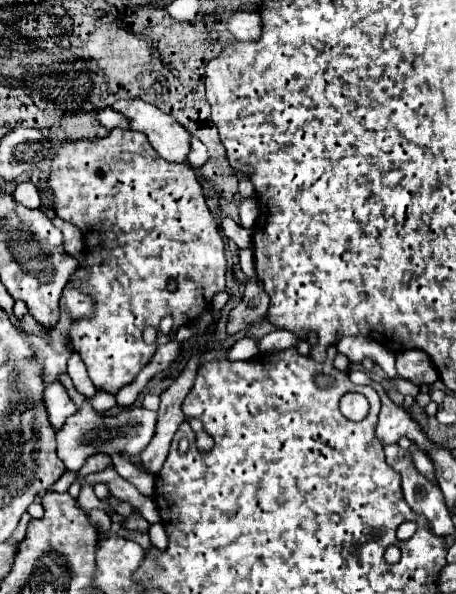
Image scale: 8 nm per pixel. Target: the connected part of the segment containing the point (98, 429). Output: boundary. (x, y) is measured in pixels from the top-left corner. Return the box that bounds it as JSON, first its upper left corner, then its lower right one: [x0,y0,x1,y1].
[56,400,158,472]

